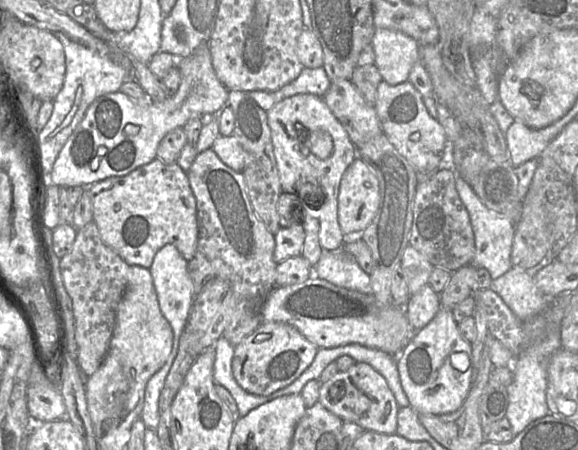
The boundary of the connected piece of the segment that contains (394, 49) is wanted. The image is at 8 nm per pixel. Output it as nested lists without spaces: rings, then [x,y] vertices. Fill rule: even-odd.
[[[376,28],[371,45],[374,65],[389,85],[407,81],[412,67],[420,61],[420,45],[400,31]]]

